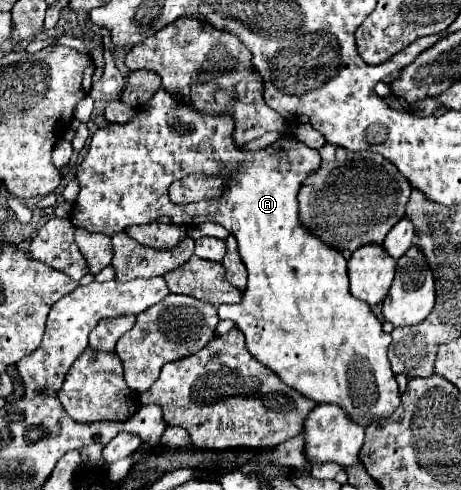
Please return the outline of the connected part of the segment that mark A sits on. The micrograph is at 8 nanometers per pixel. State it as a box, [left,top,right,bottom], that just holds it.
[72,88,400,426]

